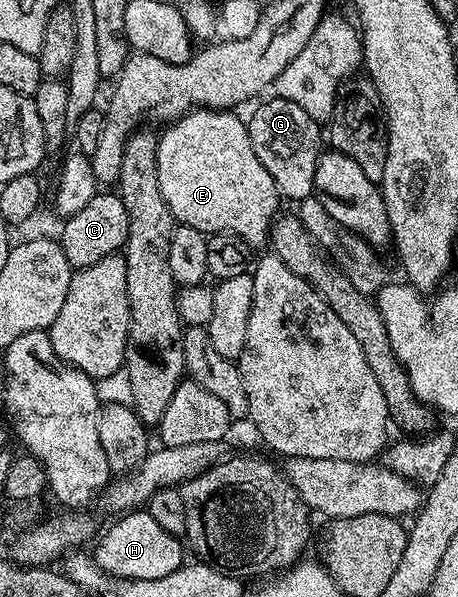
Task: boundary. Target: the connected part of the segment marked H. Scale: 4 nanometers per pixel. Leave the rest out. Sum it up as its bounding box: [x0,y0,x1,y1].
[93,510,185,580]

